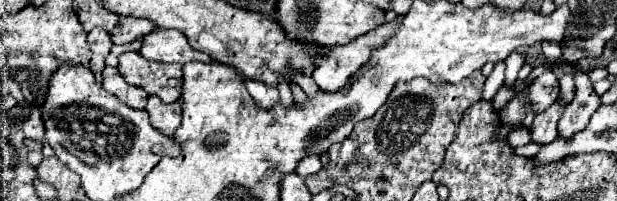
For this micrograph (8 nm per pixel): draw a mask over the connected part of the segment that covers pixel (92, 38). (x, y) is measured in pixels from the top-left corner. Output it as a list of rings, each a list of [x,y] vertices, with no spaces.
[[[94,28],[90,34],[88,34],[88,46],[92,50],[92,60],[90,60],[90,70],[94,72],[98,84],[102,84],[102,70],[106,66],[106,56],[112,48],[112,42],[110,42],[110,36],[104,28]]]

